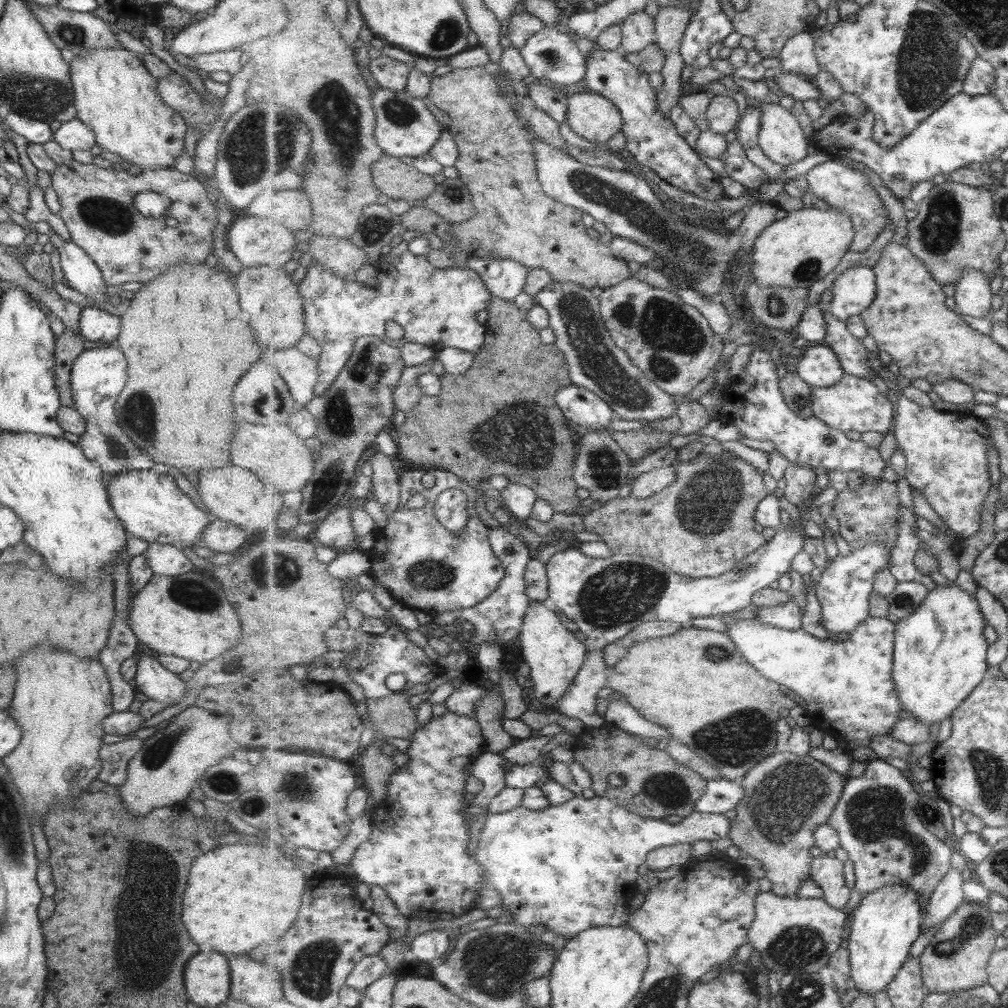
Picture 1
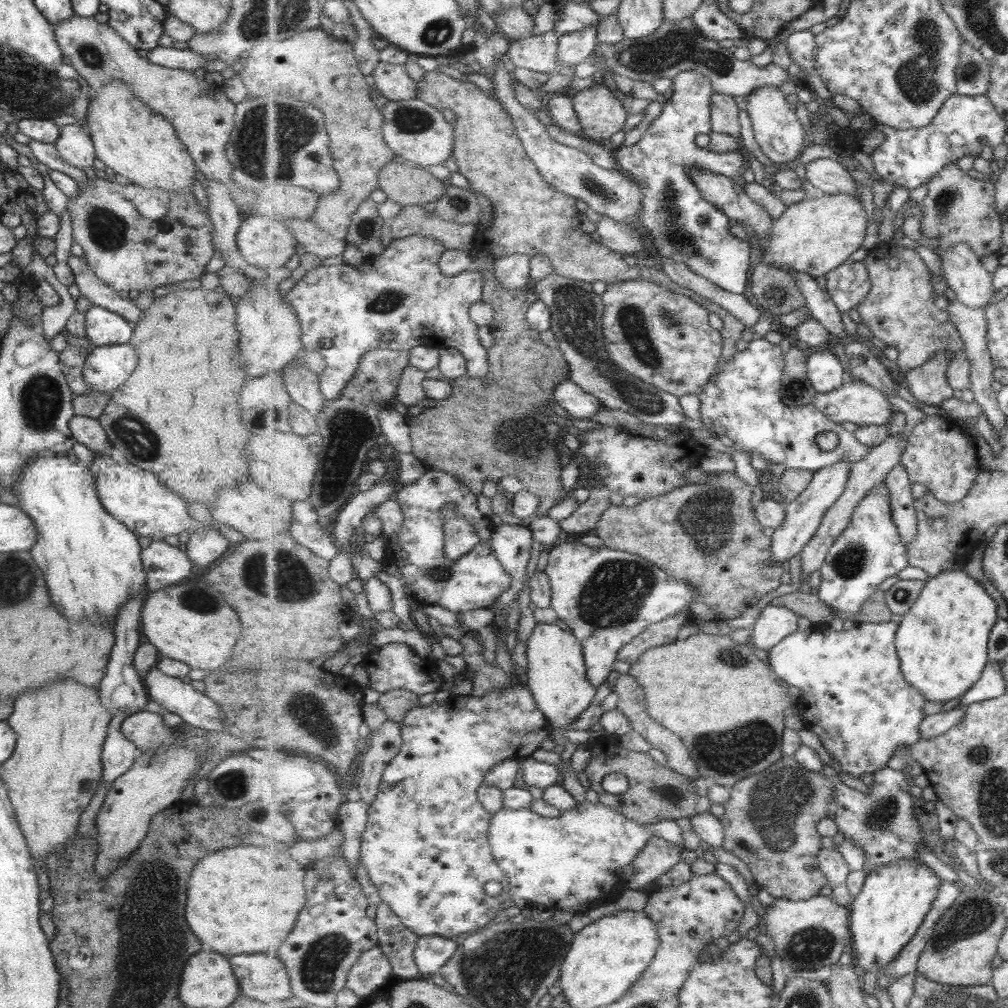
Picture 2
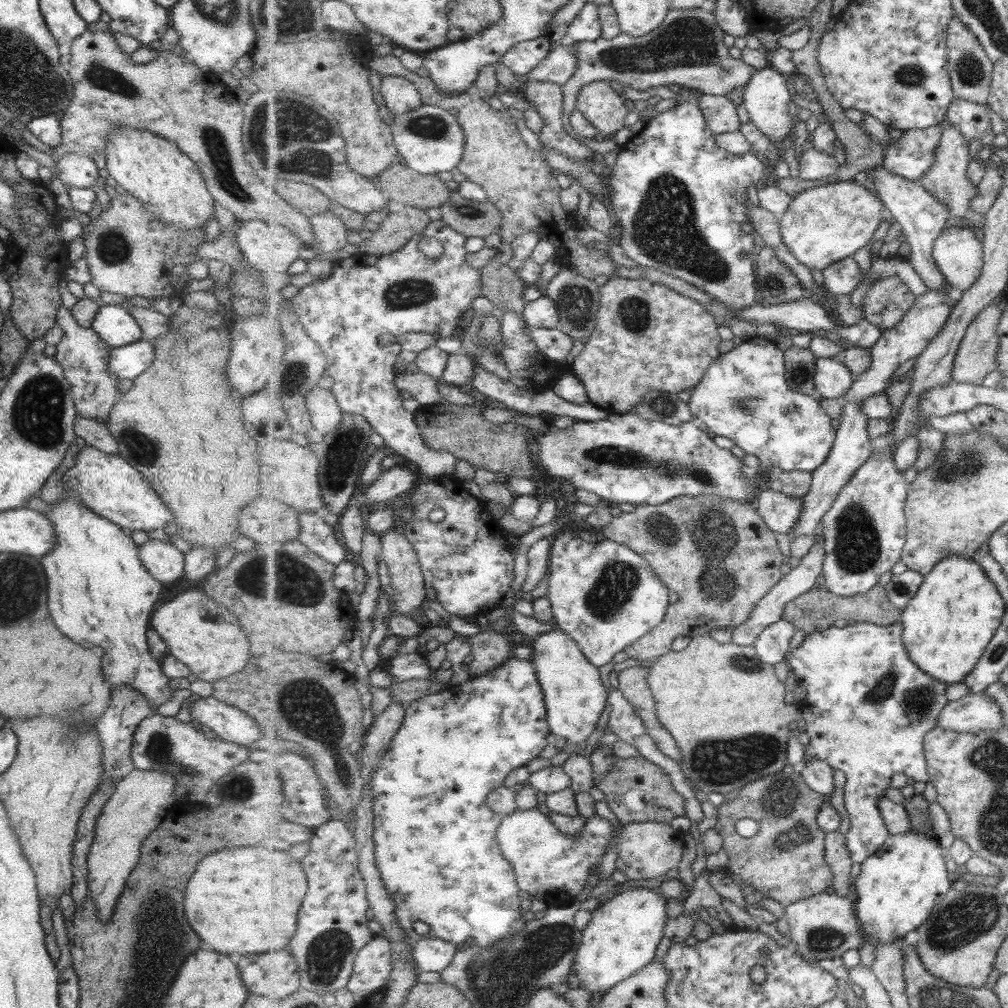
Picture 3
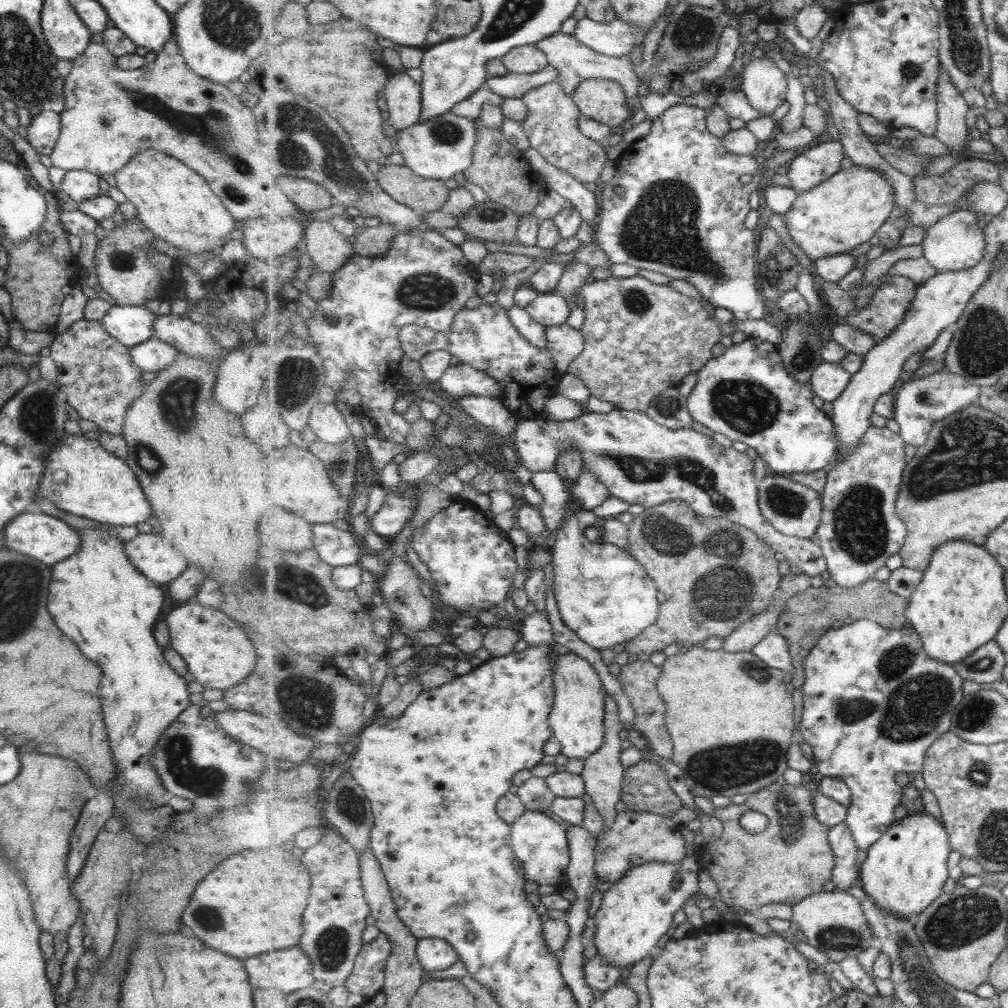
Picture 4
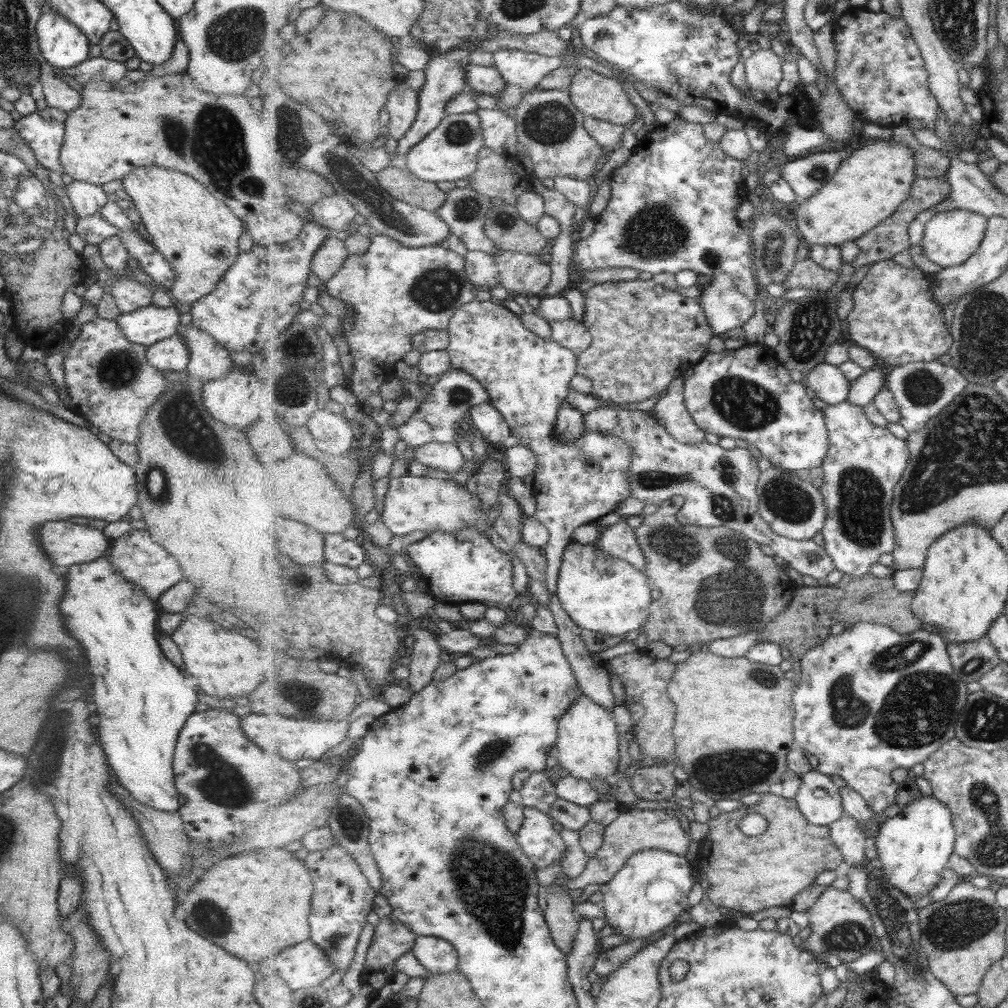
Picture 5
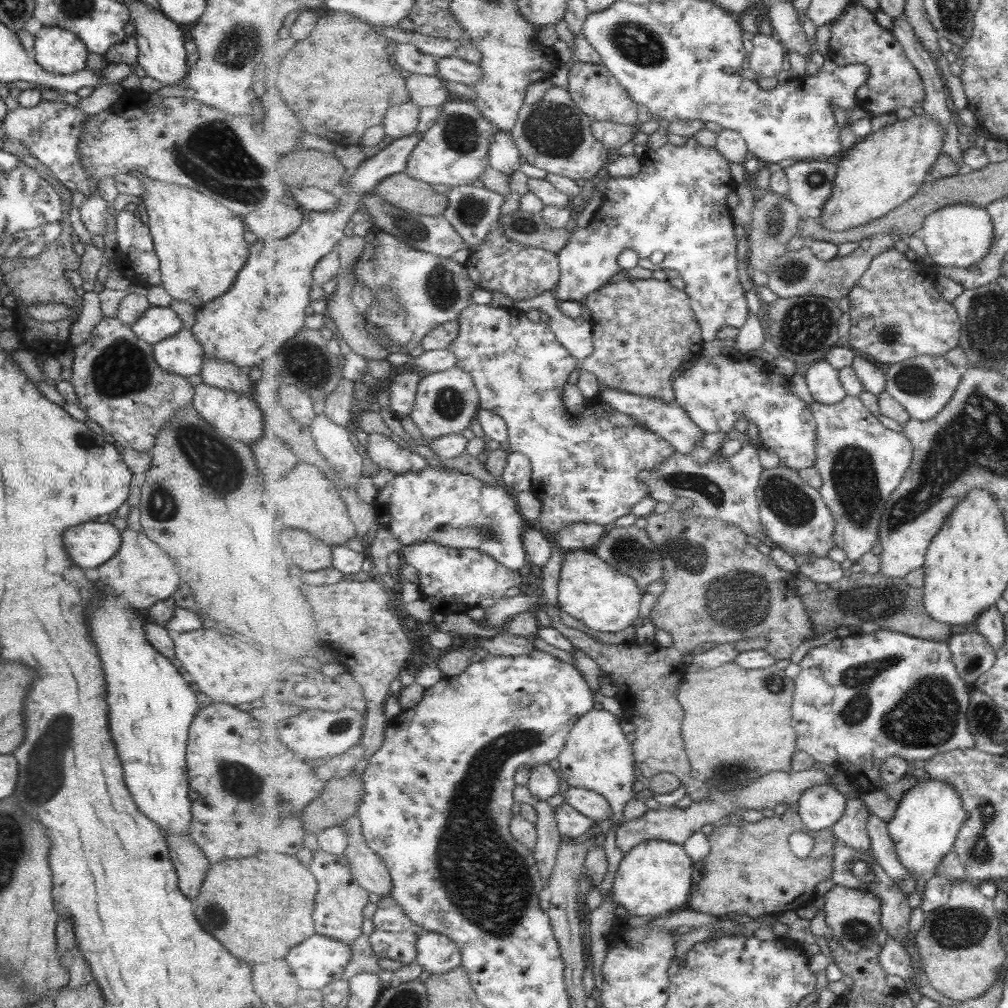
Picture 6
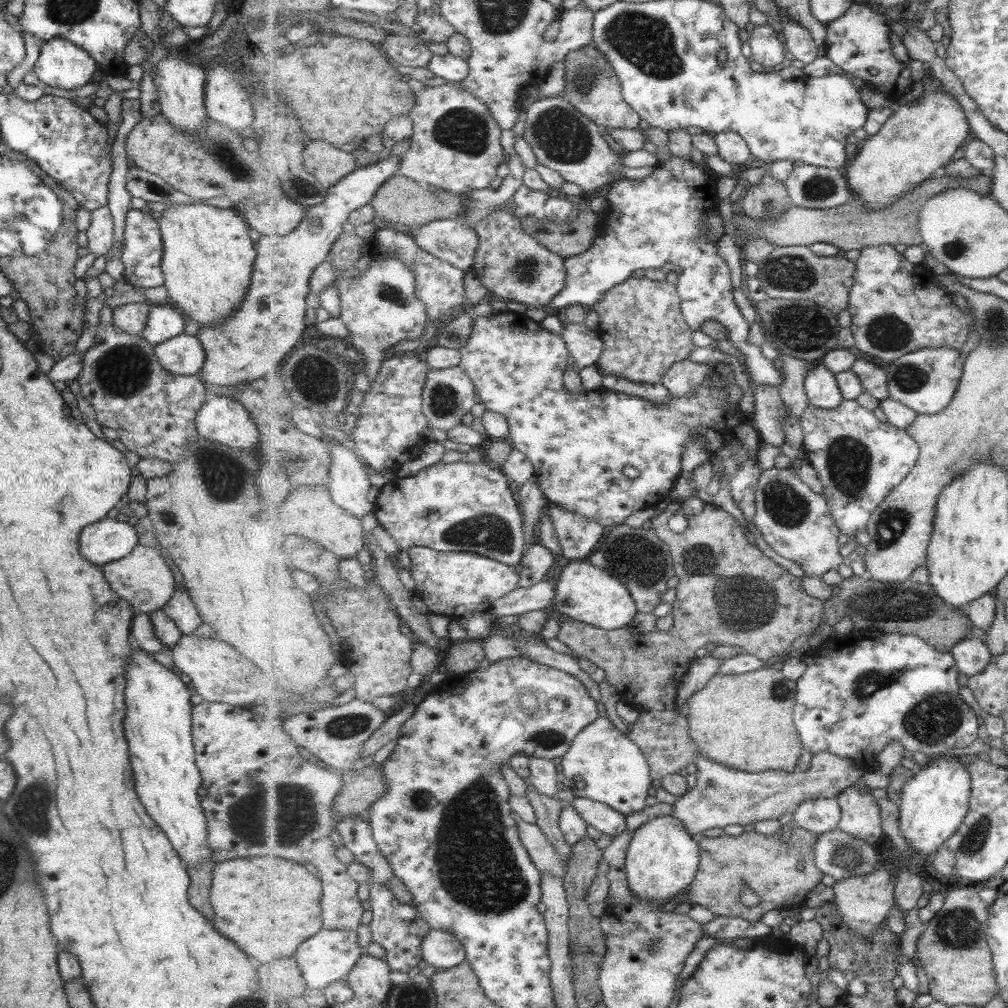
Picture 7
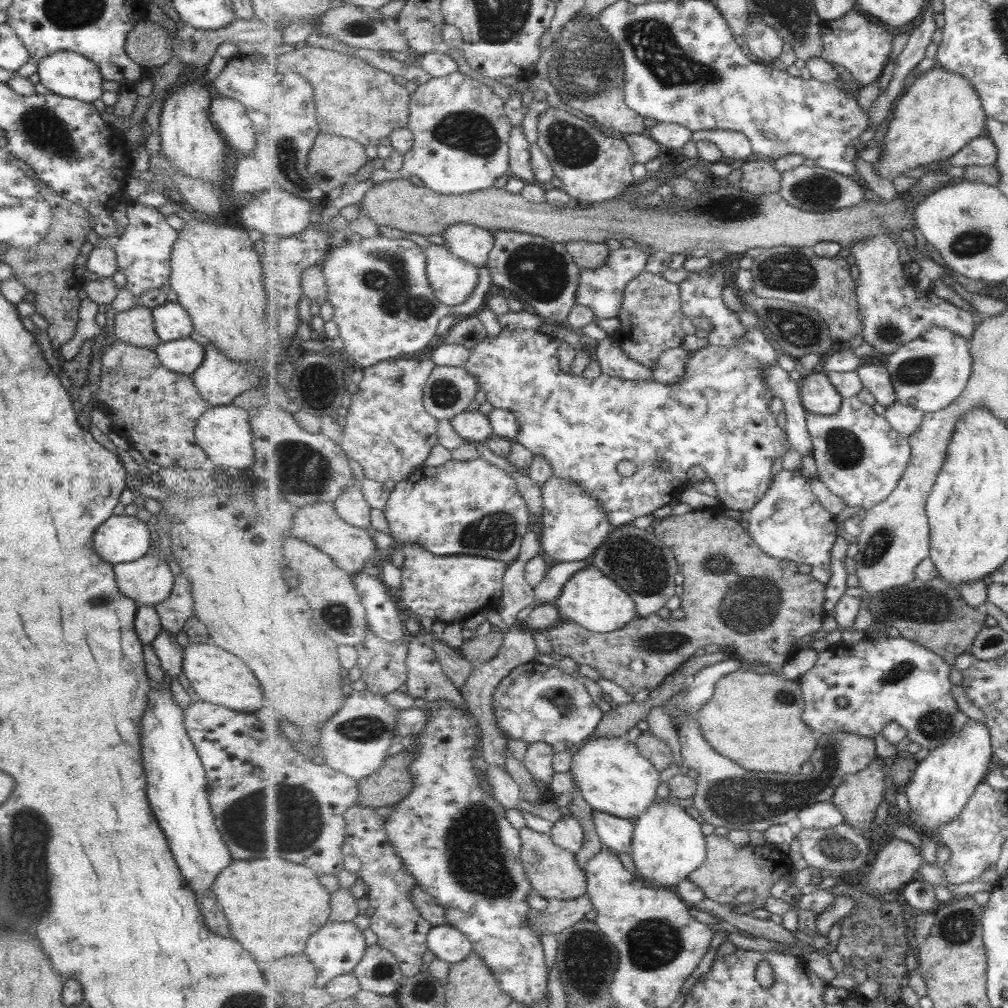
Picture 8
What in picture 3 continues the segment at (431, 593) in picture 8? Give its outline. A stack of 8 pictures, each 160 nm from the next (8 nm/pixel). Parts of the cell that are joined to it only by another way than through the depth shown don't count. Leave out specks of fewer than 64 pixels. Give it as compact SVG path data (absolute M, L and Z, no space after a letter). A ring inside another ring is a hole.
M442 477L422 478L414 491L414 513L404 529L404 535L414 546L420 560L427 589L434 588L436 600L442 608L459 617L482 614L493 608L501 607L505 594L512 588L515 578L515 553L510 544L508 534L498 520L491 516L486 504L477 499L471 492L463 488L461 479ZM431 510L445 511L445 518L440 522L431 522Z

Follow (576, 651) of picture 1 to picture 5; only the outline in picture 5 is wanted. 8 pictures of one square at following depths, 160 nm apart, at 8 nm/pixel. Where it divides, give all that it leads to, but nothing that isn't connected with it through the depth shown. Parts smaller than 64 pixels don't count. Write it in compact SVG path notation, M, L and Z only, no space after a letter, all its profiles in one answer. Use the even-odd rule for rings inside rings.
M581 695L564 717L561 717L555 756L561 768L574 777L585 779L592 784L597 779L609 780L613 774L619 772L616 769L621 760L619 746L621 744L612 711L593 702L587 695Z

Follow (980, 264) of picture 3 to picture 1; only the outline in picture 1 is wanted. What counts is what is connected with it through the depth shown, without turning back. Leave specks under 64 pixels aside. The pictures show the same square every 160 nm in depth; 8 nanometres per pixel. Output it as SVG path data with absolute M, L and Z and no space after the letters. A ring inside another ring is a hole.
M966 268L955 288L956 310L973 318L989 318L993 292L991 277L974 268Z

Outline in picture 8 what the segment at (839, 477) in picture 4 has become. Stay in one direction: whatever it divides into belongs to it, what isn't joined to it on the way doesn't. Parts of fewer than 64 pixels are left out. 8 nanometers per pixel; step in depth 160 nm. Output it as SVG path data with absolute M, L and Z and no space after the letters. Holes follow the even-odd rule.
M858 396L844 398L839 412L830 415L813 414L807 411L806 419L811 433L814 460L817 466L819 479L835 494L843 498L849 508L859 508L867 512L874 506L887 500L897 489L904 471L911 465L912 447L909 437L895 430L884 415L877 414L873 406L865 404Z

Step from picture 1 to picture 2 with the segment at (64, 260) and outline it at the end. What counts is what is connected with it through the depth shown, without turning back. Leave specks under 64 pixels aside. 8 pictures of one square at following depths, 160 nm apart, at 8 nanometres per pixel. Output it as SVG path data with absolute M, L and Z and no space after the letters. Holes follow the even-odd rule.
M69 257L67 268L73 274L75 286L79 289L79 296L86 298L91 304L100 306L117 316L121 315L130 324L137 322L142 310L137 309L131 301L122 300L110 286L107 286L86 265L86 260L78 257Z

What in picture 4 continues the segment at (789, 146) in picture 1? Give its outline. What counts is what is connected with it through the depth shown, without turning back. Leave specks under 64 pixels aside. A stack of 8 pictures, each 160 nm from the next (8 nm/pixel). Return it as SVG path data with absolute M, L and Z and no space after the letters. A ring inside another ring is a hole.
M769 57L751 59L741 81L742 91L753 108L775 114L787 96L787 76Z

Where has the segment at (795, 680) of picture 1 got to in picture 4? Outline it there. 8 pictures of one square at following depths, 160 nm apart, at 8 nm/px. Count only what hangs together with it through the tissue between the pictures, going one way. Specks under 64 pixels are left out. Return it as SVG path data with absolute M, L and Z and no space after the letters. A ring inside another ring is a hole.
M859 619L851 623L839 625L837 628L829 629L807 655L804 671L806 681L801 688L803 692L803 704L799 732L805 741L805 746L811 748L814 754L814 770L818 770L825 777L840 776L841 780L846 782L847 786L852 790L852 799L847 808L848 815L845 821L852 830L853 836L857 841L857 846L861 848L861 850L868 851L884 836L885 832L889 830L889 827L896 820L895 808L902 802L904 787L897 785L895 776L897 776L899 772L909 772L909 774L922 773L929 747L933 742L937 741L937 738L941 738L941 736L951 731L953 711L964 697L964 678L954 669L954 665L935 660L926 653L921 635L917 634L915 629L909 627L907 629L897 630L881 626L880 623L869 619ZM861 674L873 674L875 680L877 680L877 686L875 686L873 690L863 690L863 688L859 688L859 686L857 686L857 678L859 678Z

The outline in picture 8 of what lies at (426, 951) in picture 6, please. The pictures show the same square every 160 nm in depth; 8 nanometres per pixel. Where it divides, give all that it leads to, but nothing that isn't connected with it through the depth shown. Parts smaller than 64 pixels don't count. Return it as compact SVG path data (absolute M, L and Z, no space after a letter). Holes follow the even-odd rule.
M447 924L429 931L428 948L437 959L450 964L465 961L474 952L469 936Z

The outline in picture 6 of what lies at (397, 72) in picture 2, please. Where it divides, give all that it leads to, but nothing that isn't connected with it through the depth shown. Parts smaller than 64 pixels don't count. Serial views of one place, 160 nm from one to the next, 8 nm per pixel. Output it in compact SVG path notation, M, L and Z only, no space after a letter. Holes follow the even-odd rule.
M413 101L391 106L383 124L385 133L393 139L411 136L420 124L421 112L422 108Z

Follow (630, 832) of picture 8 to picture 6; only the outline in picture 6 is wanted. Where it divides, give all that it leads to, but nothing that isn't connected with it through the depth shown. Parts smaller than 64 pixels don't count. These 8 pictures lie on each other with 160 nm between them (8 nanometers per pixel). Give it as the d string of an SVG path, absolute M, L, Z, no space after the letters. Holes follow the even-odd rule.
M569 787L564 792L566 801L593 820L610 820L613 809L608 798L588 788Z

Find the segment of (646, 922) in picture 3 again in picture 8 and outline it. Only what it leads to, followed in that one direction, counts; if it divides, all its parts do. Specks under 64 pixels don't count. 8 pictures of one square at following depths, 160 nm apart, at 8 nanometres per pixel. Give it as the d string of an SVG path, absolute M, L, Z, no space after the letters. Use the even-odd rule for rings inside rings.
M653 803L647 812L634 820L633 844L630 856L638 873L653 887L674 888L700 869L708 857L706 836L701 822L673 803Z

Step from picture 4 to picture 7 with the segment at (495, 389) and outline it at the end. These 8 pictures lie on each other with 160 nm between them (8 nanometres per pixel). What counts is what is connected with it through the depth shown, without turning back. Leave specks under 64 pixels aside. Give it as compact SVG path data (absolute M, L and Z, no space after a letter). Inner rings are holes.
M460 366L445 370L431 369L427 382L423 387L423 414L429 419L430 429L438 428L447 430L459 426L463 422L463 416L473 410L473 406L479 402L479 394L472 378Z

